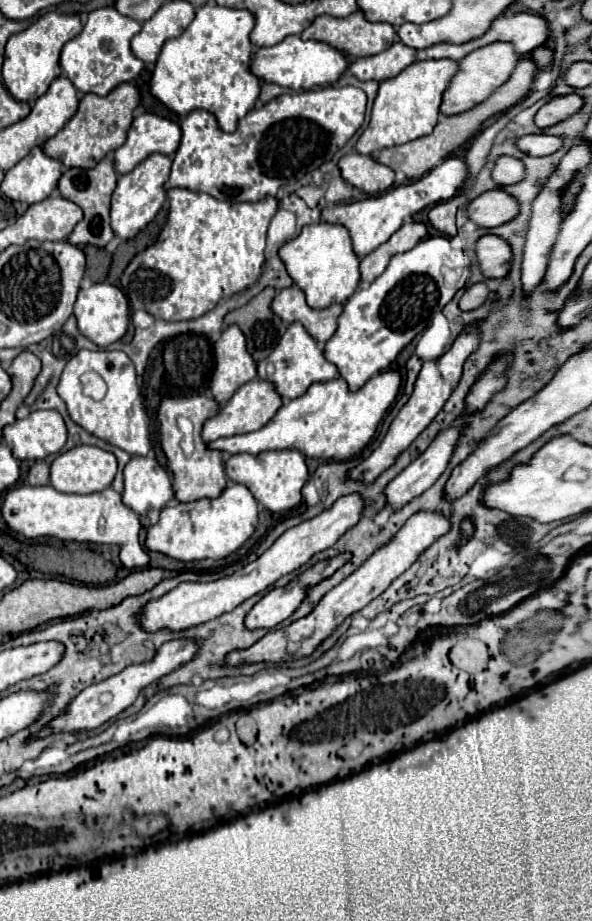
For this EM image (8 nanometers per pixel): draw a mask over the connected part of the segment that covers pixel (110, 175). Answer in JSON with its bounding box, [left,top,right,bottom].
[58,157,116,247]

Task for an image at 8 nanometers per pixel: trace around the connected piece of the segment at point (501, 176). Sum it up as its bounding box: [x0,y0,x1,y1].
[492,157,524,187]

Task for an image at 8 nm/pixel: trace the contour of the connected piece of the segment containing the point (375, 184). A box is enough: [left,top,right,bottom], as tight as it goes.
[338,153,394,195]

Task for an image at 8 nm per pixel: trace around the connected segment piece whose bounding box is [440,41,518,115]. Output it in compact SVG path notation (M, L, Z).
M496 41L496 43L490 43L486 47L480 47L480 49L472 51L470 55L466 55L458 63L458 73L452 77L448 89L442 95L440 113L442 115L458 115L458 113L468 111L474 105L482 103L492 91L496 91L508 79L508 75L516 67L516 63L518 63L518 53L514 51L512 43Z

